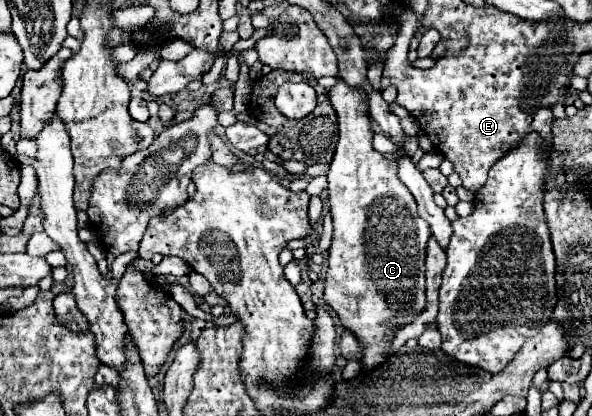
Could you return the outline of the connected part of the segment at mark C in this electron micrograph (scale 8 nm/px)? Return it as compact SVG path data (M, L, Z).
M338 78L336 86L328 88L326 92L338 116L340 138L328 172L328 200L334 222L334 238L328 250L330 258L324 280L324 302L338 314L340 324L360 340L364 348L360 356L360 366L362 372L368 372L376 370L390 356L390 344L398 332L396 328L414 322L414 318L426 306L424 252L432 232L428 222L418 216L414 196L400 182L396 162L384 158L372 148L374 128L368 112L366 90L360 86L348 86L342 78Z

